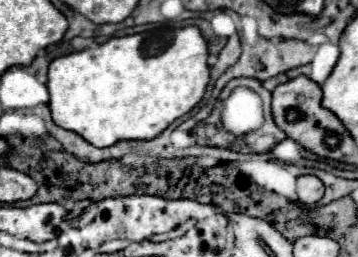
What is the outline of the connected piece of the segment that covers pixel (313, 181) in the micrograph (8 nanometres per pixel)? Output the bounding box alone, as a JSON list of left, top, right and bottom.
[298,175,324,205]

